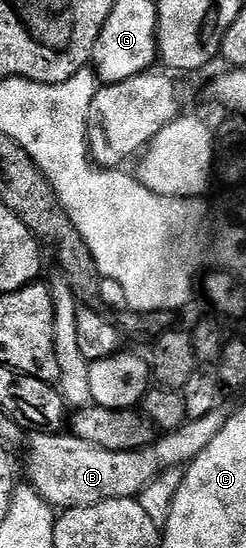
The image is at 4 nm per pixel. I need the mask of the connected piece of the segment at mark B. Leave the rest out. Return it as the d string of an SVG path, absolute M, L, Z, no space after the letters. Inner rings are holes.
M219 409L208 413L208 417L191 419L174 431L165 432L157 438L149 447L142 447L139 451L109 451L92 447L80 441L70 433L34 433L29 436L26 443L26 475L29 486L33 488L39 498L49 503L55 509L69 509L71 507L87 507L113 499L137 499L142 490L147 487L161 471L167 471L173 467L185 468L193 464L194 460L207 450L212 441L220 433L220 429L226 426L227 412Z

